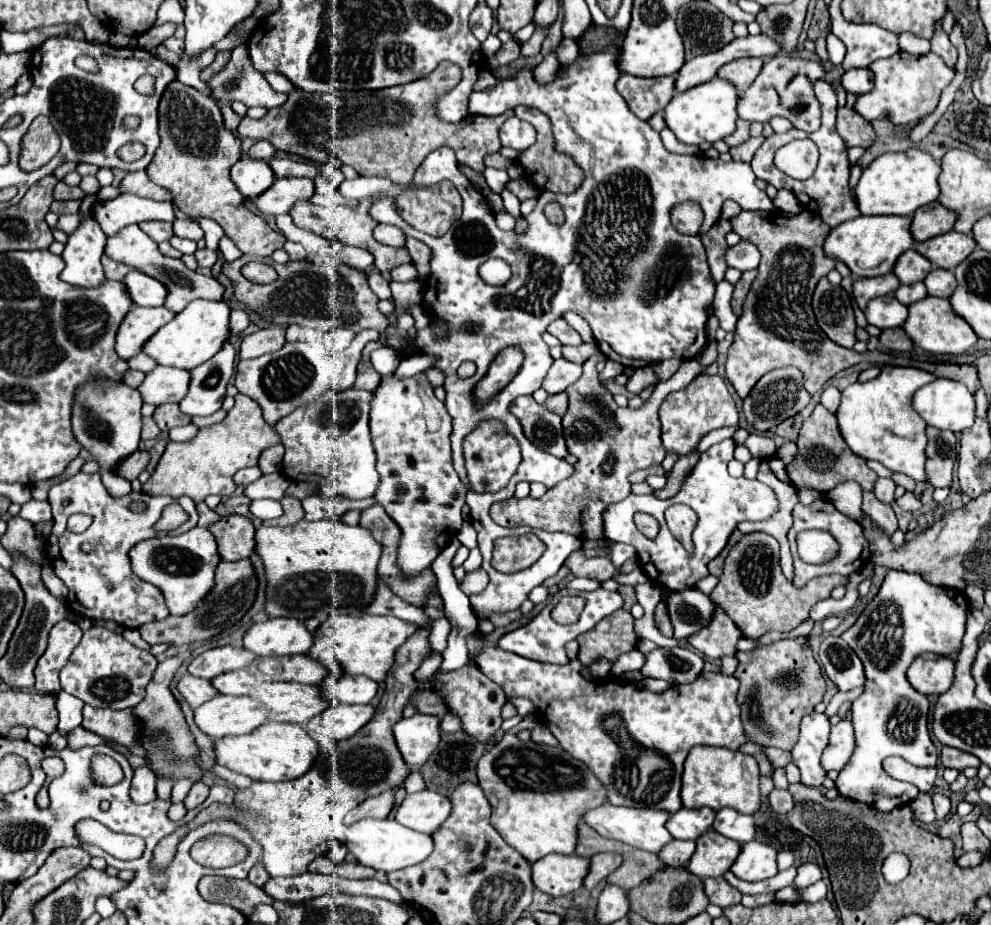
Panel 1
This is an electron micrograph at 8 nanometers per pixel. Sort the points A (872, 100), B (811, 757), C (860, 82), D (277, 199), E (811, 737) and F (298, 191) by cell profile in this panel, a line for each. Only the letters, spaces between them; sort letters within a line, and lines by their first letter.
A
B E
C
D F

